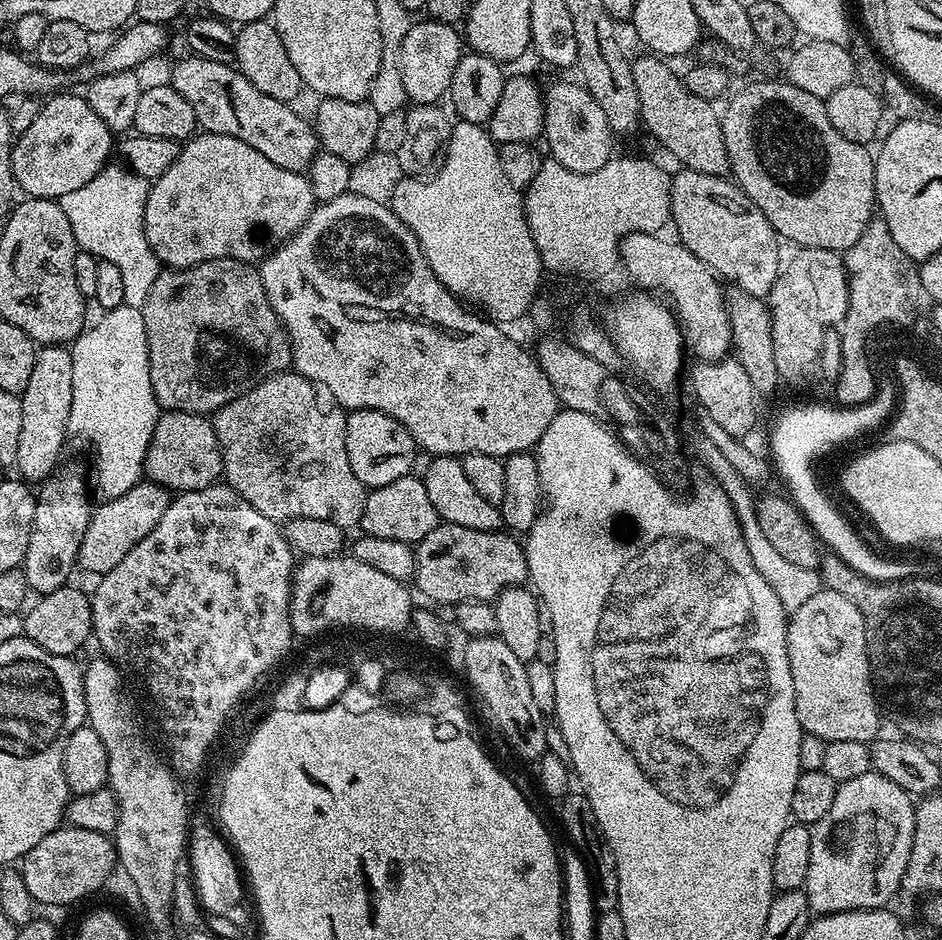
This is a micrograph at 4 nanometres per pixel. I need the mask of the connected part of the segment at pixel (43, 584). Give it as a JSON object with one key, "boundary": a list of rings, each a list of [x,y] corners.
{"boundary":[[[57,467],[56,471],[39,485],[36,498],[36,509],[34,510],[34,526],[30,534],[30,542],[26,546],[24,563],[22,565],[26,574],[26,582],[33,593],[43,594],[53,592],[59,588],[65,587],[72,576],[72,571],[77,571],[78,561],[80,559],[80,547],[82,538],[86,534],[86,526],[90,522],[94,511],[94,504],[88,501],[88,492],[90,496],[90,484],[76,468]]]}

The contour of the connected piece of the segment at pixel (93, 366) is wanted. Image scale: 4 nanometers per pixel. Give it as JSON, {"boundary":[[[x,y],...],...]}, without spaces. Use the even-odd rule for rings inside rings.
{"boundary":[[[119,304],[103,313],[97,324],[89,323],[72,341],[74,362],[69,433],[81,436],[92,451],[90,484],[101,501],[113,500],[144,476],[144,459],[162,411],[150,382],[150,358],[146,322],[139,308]]]}

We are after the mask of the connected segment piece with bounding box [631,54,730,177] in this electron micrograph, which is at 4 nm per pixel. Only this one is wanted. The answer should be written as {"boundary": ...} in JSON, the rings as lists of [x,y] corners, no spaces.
{"boundary":[[[643,54],[631,61],[634,82],[638,90],[638,106],[640,107],[640,119],[643,127],[648,127],[648,132],[673,156],[681,160],[684,168],[695,172],[705,172],[711,176],[727,177],[730,172],[730,158],[726,154],[726,142],[722,138],[722,126],[720,125],[721,113],[715,112],[713,101],[703,100],[692,94],[687,89],[685,81],[672,73],[672,68],[667,59],[655,54]]]}

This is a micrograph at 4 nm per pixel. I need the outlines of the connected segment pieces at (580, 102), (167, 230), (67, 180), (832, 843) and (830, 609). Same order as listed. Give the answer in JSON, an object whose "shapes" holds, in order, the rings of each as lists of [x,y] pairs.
{"shapes":[[[[560,80],[557,84],[552,84],[549,88],[543,89],[544,93],[544,131],[543,139],[548,139],[548,148],[551,159],[554,159],[566,166],[567,170],[572,170],[578,174],[590,174],[602,168],[613,155],[612,140],[614,133],[612,127],[608,124],[606,114],[602,114],[602,106],[594,102],[594,98],[584,87],[583,83],[567,84],[566,81]]],[[[201,131],[199,134],[193,135],[181,147],[178,158],[174,163],[159,178],[151,181],[148,189],[148,197],[146,198],[146,210],[144,211],[144,233],[146,234],[146,242],[150,246],[150,250],[158,257],[161,265],[168,270],[192,268],[194,265],[201,264],[207,260],[221,260],[222,258],[256,262],[267,256],[273,246],[279,246],[285,240],[291,238],[303,226],[306,218],[310,218],[312,209],[316,207],[317,203],[315,190],[312,188],[312,181],[304,172],[282,170],[282,166],[274,166],[274,162],[270,162],[270,158],[258,154],[258,150],[246,146],[246,142],[242,142],[233,136]]],[[[72,90],[53,94],[41,103],[38,118],[15,137],[12,173],[16,187],[28,198],[56,200],[62,194],[70,194],[70,190],[78,190],[78,186],[86,186],[109,163],[111,152],[113,155],[114,134],[94,114],[87,99],[75,96]]],[[[869,770],[857,777],[850,778],[849,781],[841,783],[834,794],[834,803],[830,805],[830,810],[826,810],[826,815],[818,823],[811,825],[812,837],[810,838],[810,870],[806,870],[806,882],[802,891],[808,899],[808,907],[816,916],[829,916],[839,912],[849,912],[850,910],[866,910],[867,908],[888,908],[891,900],[898,896],[902,874],[906,874],[906,862],[910,862],[910,846],[914,842],[914,814],[916,804],[913,797],[898,782],[890,782],[882,774]]],[[[822,590],[804,605],[798,606],[798,610],[791,613],[788,620],[788,657],[790,674],[794,678],[796,713],[804,732],[814,734],[826,742],[853,741],[864,744],[881,735],[881,705],[878,703],[878,692],[874,687],[872,664],[868,660],[866,622],[856,603],[841,592]]]]}

